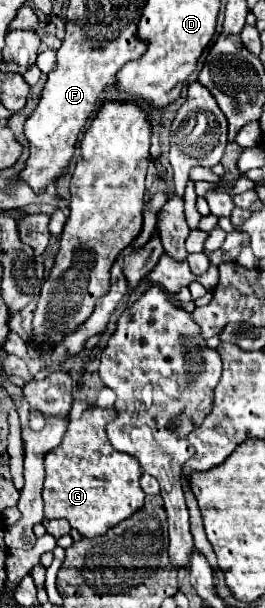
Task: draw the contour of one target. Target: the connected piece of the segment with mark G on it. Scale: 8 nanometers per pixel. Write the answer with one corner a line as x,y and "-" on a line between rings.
85,409
79,419
69,421
61,445
45,455
45,517
67,519
83,537
105,535
119,521
143,507
145,493
139,485
141,467
137,459
117,453
105,435
105,425
115,419
115,415
115,409

